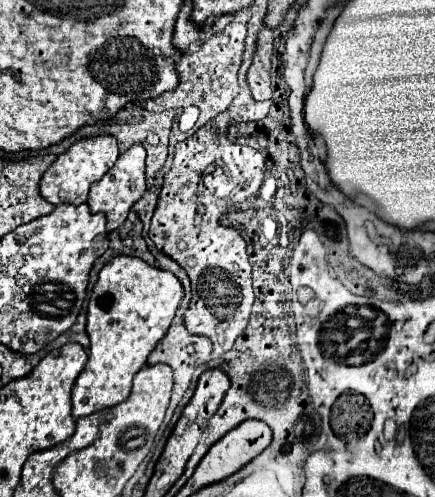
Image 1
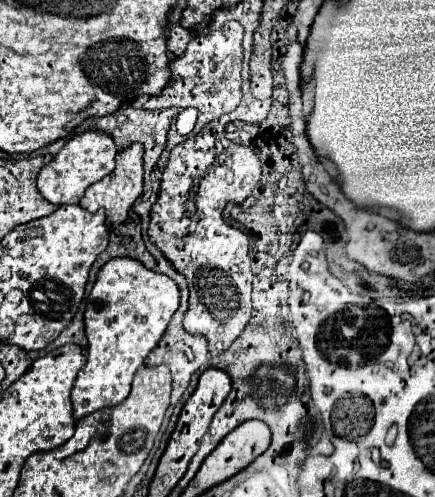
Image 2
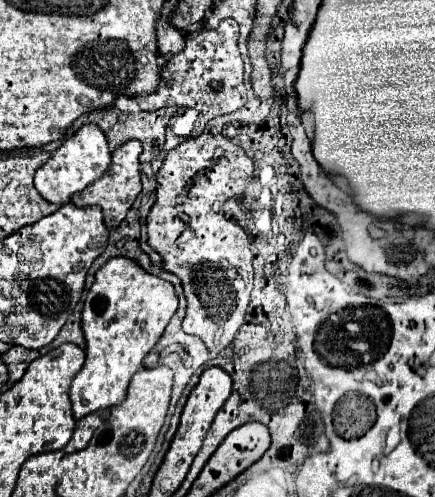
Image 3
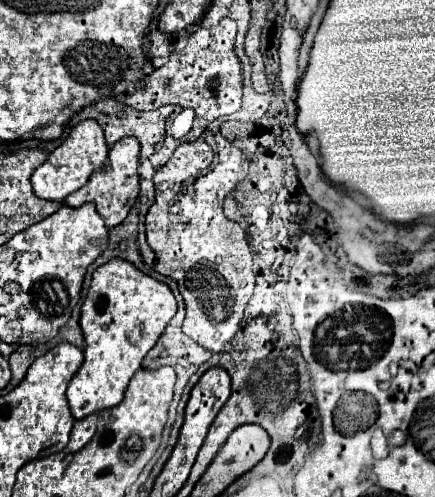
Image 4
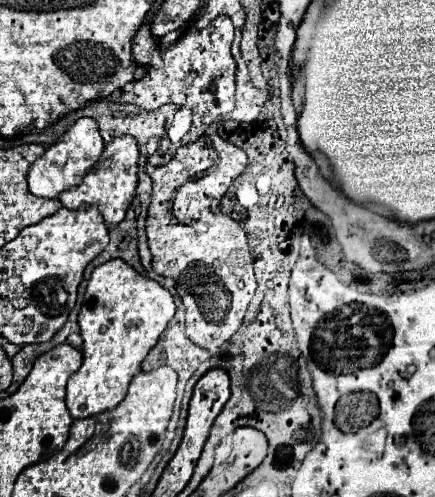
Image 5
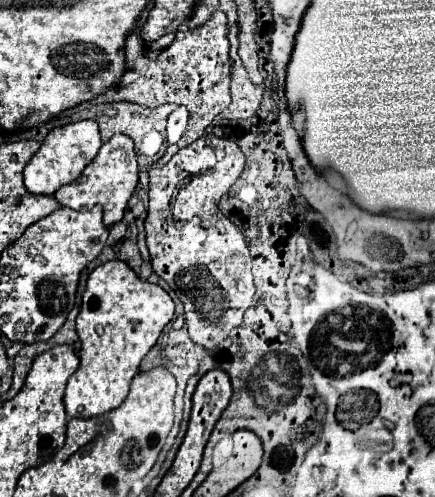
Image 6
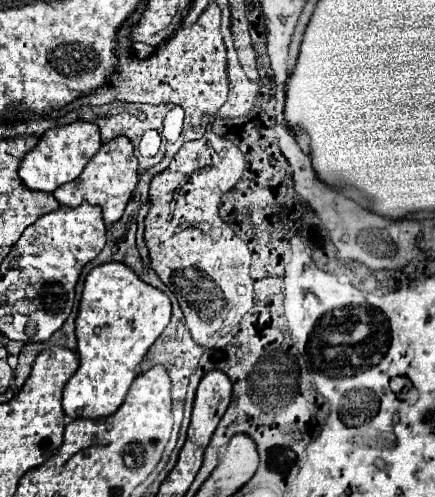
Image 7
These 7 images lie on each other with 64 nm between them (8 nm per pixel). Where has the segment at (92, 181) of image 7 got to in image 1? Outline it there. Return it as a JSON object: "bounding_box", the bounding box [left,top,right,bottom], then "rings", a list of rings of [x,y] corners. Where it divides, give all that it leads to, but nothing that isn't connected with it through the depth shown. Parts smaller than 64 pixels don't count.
{"bounding_box":[86,144,146,230],"rings":[[[140,144],[130,146],[124,154],[118,156],[114,168],[112,168],[102,180],[98,180],[98,182],[90,188],[90,194],[88,194],[88,202],[86,202],[86,204],[90,206],[90,210],[92,210],[94,214],[96,214],[96,212],[104,212],[104,214],[106,214],[108,230],[118,228],[118,226],[126,220],[126,216],[128,216],[132,204],[134,204],[136,200],[140,200],[142,194],[146,192],[144,160],[146,160],[144,148],[142,148]]]}

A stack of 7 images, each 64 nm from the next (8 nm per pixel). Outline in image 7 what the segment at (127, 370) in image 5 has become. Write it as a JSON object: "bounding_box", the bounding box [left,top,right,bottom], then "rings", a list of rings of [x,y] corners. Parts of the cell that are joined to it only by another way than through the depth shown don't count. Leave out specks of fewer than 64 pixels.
{"bounding_box":[62,262,172,418],"rings":[[[108,262],[96,266],[84,282],[76,316],[76,342],[80,368],[66,382],[62,408],[70,418],[104,418],[114,414],[126,398],[138,366],[148,348],[168,326],[172,314],[164,292],[142,282],[126,264]]]}

